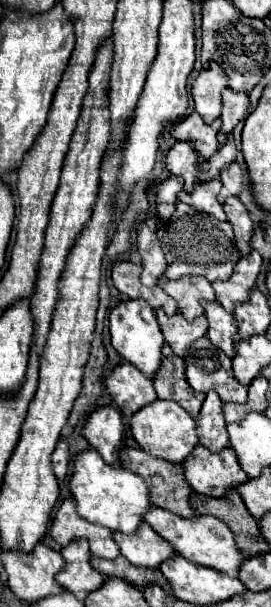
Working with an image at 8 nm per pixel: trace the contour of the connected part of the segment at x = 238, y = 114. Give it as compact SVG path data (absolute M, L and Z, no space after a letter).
M232 89L224 91L224 101L222 101L222 131L228 135L232 129L238 125L248 115L248 95L246 93L234 93Z

